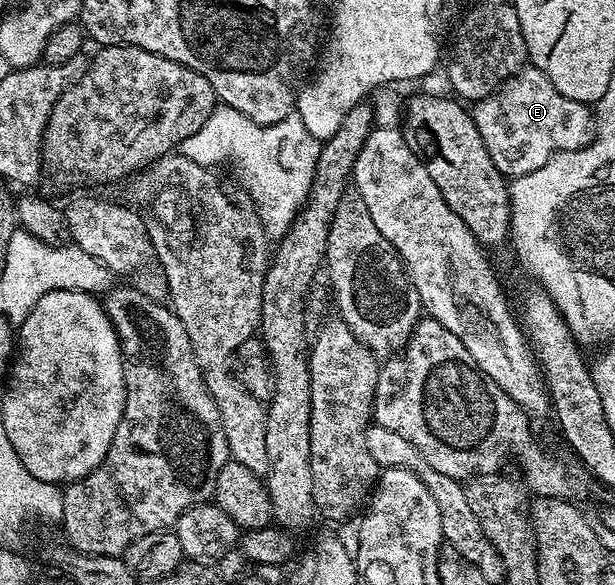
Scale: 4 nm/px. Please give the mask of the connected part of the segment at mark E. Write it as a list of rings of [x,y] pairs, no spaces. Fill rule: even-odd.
[[[525,66],[520,72],[502,84],[497,91],[484,100],[474,101],[470,109],[475,119],[477,130],[481,130],[481,142],[485,142],[485,150],[489,150],[489,158],[493,158],[493,166],[505,178],[524,176],[549,162],[559,152],[581,150],[593,139],[593,112],[588,105],[577,102],[573,98],[565,98],[549,82],[549,78],[534,66]]]

